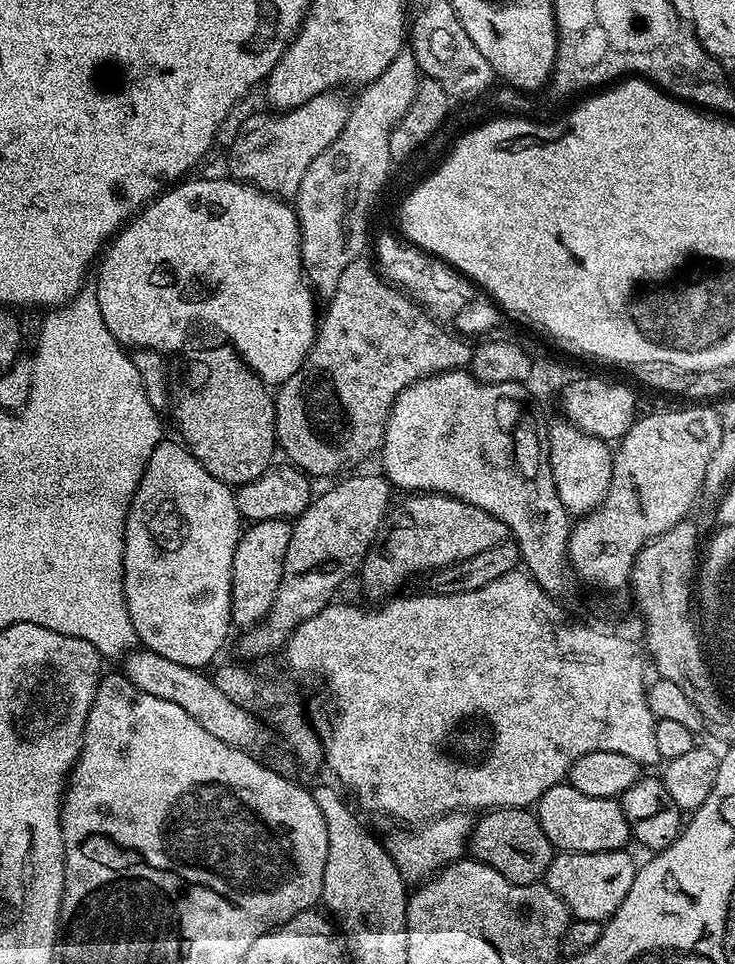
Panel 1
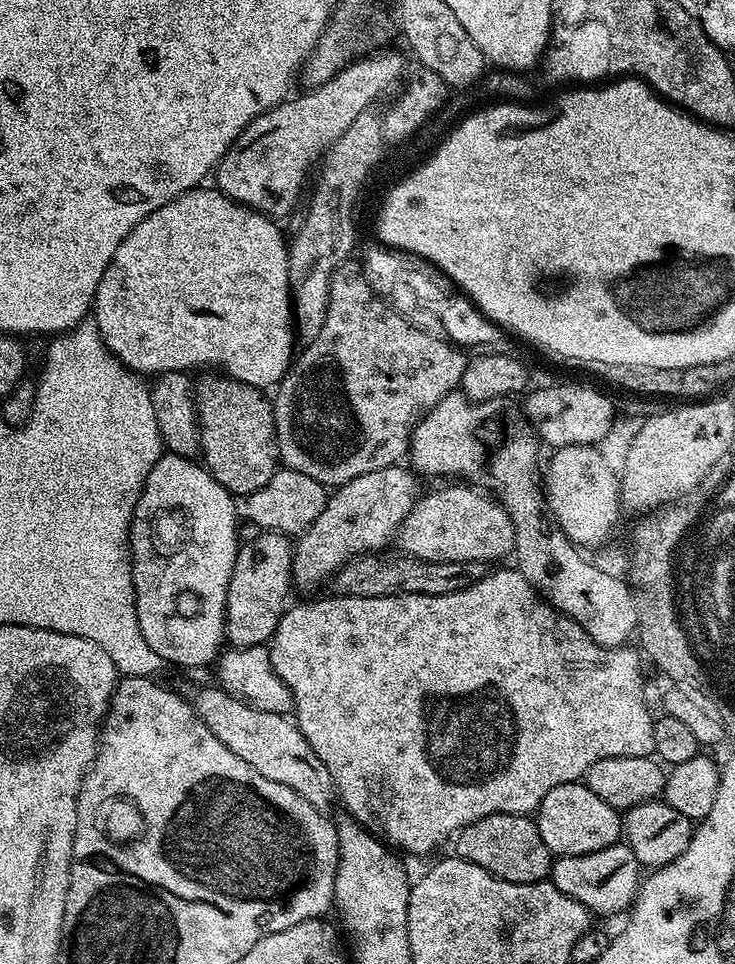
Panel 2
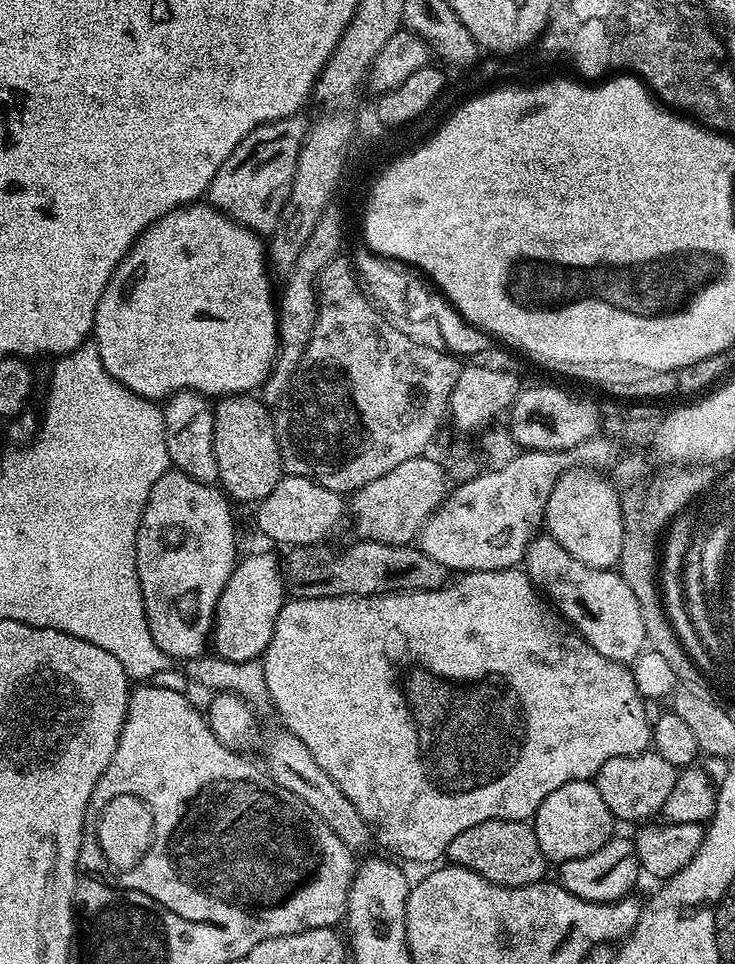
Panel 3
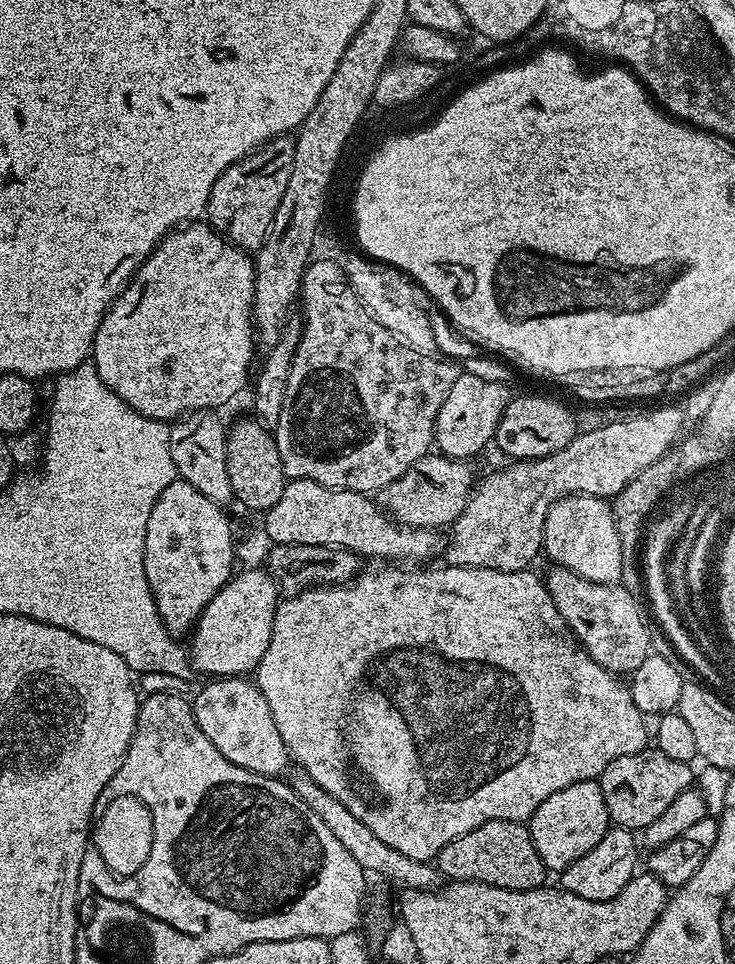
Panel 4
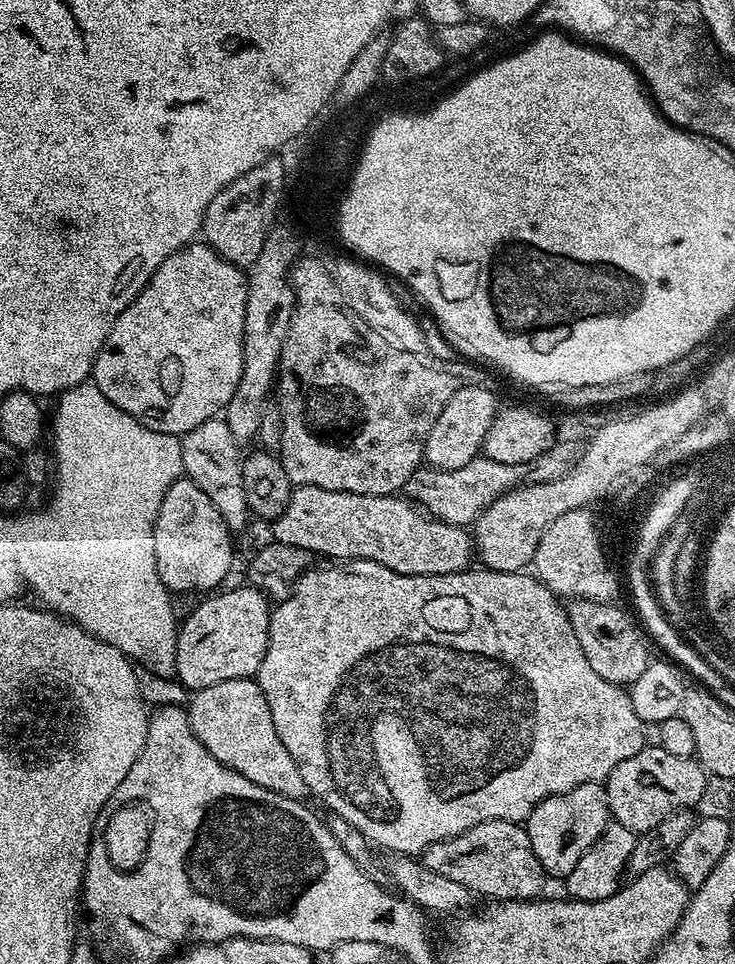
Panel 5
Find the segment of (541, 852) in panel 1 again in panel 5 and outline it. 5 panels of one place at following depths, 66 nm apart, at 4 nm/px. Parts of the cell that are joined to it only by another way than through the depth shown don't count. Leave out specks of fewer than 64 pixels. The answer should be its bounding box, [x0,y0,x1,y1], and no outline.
[422,820,546,901]

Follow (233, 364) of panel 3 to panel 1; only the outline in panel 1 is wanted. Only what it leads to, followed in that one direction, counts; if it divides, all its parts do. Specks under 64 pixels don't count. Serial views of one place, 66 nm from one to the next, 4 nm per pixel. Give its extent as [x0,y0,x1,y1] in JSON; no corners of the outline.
[94,179,318,386]

